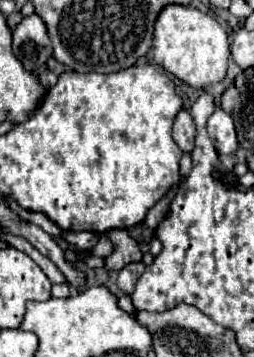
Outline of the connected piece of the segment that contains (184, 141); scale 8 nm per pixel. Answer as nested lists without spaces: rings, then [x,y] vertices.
[[[181,110],[173,124],[173,140],[183,152],[191,152],[195,146],[195,124],[189,110]]]

